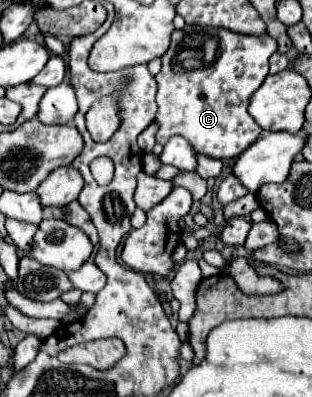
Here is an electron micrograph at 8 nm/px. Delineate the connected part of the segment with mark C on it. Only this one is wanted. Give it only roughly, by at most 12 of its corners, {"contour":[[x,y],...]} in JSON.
{"contour":[[190,24],[156,74],[156,142],[212,158],[264,132],[276,40]]}

